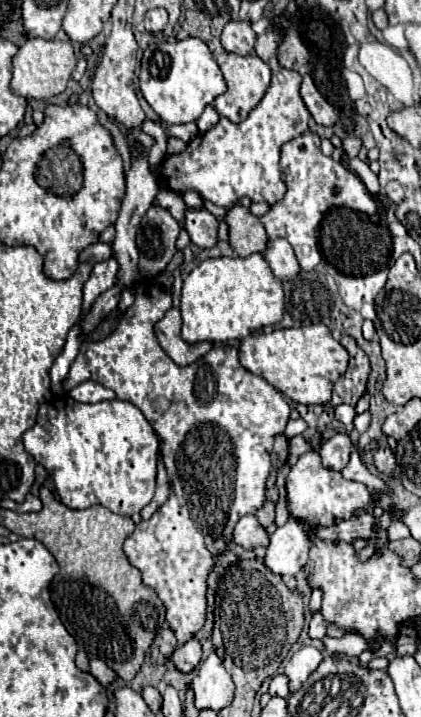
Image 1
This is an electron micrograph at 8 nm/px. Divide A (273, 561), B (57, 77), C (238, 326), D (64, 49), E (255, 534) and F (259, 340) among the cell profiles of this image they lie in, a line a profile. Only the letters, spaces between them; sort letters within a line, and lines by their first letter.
A
B D
C
E
F

